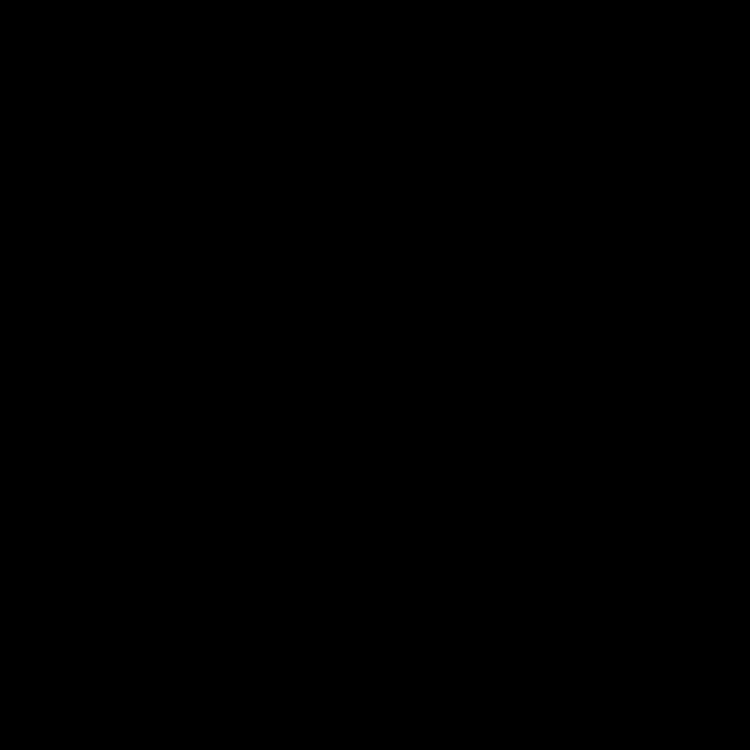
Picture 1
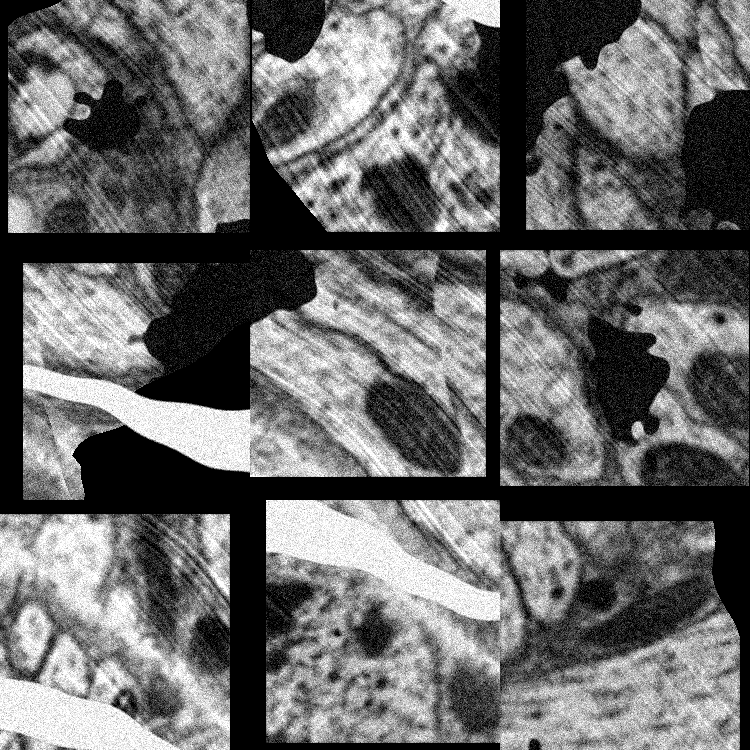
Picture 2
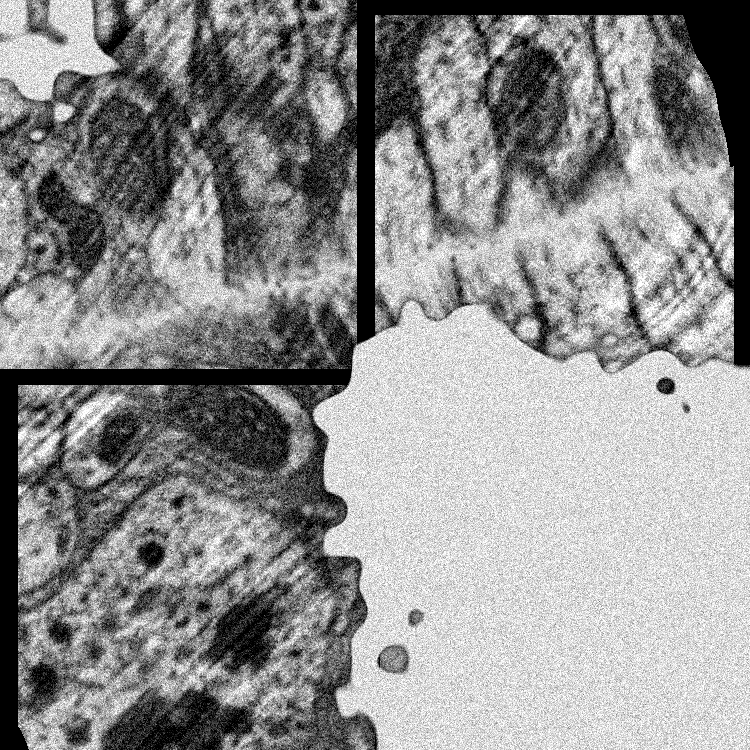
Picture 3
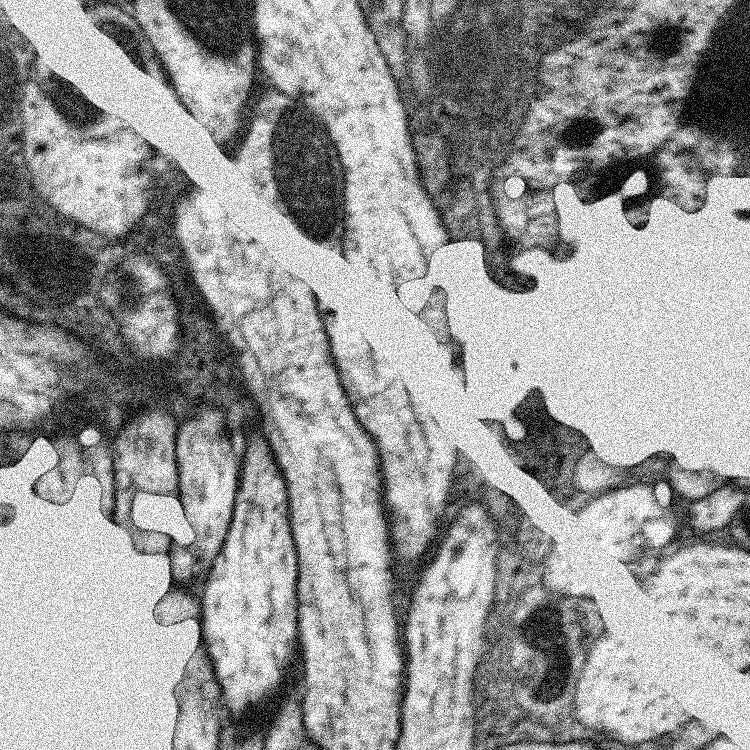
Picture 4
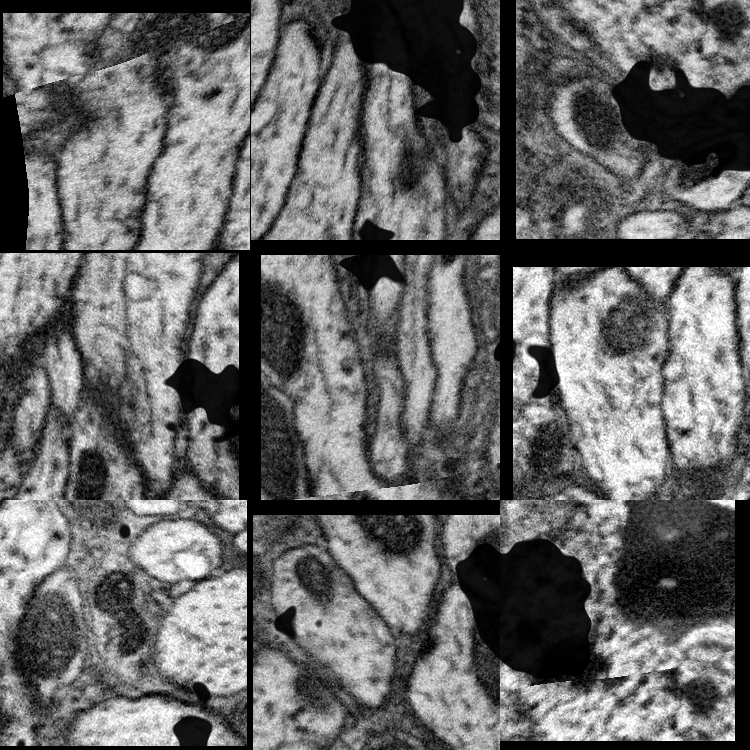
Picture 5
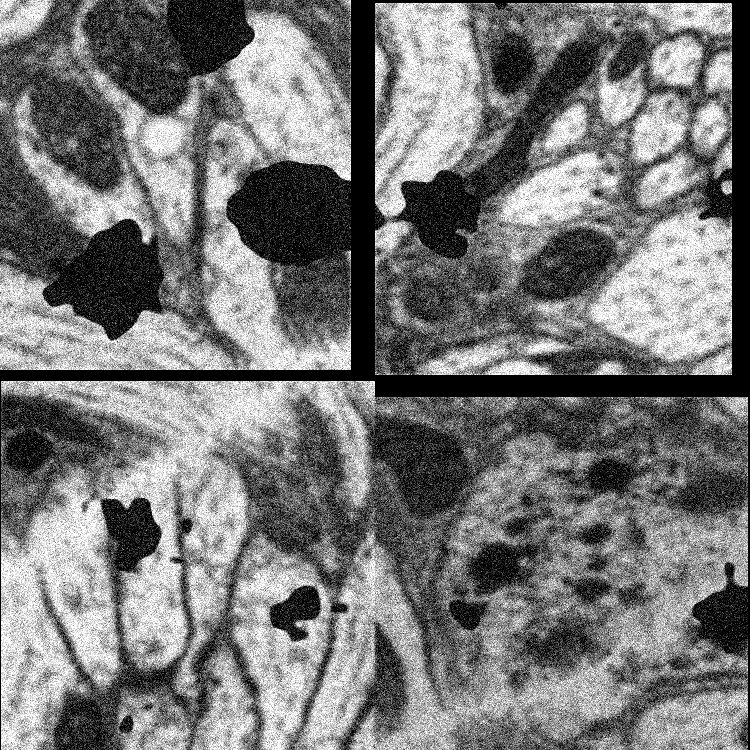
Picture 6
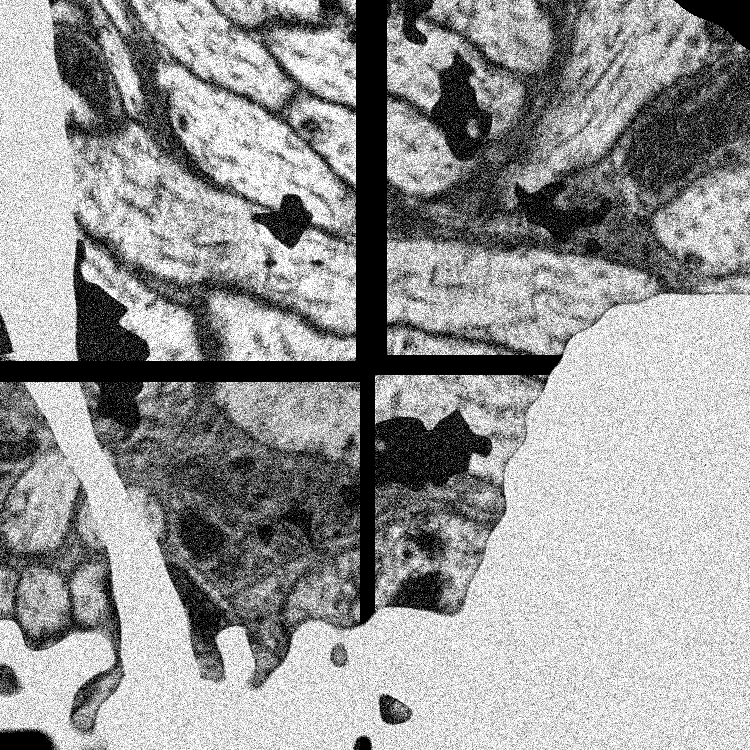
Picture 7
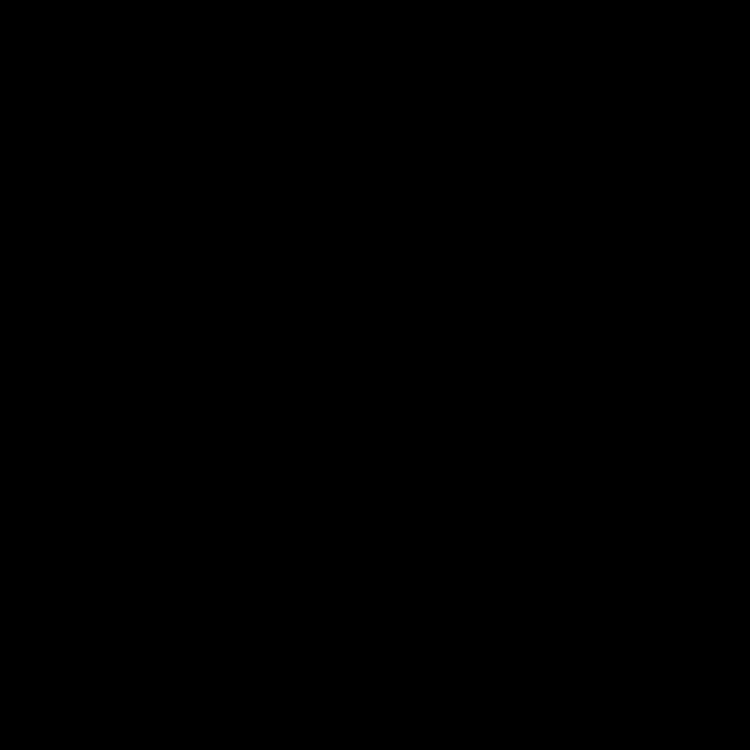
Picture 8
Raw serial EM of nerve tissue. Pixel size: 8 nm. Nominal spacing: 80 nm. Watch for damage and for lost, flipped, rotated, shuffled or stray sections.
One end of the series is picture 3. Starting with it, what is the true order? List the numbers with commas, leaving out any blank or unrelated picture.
3, 5, 4, 7, 2, 6

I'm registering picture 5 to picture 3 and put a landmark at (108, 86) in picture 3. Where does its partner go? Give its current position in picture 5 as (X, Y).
(41, 699)

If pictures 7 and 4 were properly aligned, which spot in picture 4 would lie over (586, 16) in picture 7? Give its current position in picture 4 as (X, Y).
(17, 430)

